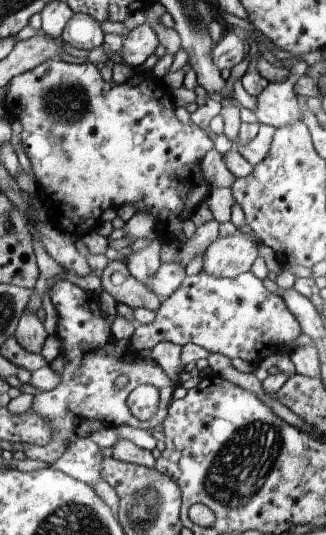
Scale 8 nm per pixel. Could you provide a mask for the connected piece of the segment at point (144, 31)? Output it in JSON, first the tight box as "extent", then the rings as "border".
{"extent":[122,23,160,68],"border":[[[149,23],[136,27],[129,31],[123,39],[122,59],[124,64],[134,68],[140,67],[148,57],[155,54],[157,46],[160,45],[156,31]]]}

